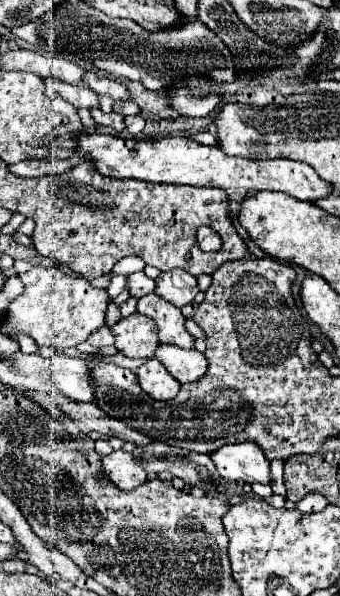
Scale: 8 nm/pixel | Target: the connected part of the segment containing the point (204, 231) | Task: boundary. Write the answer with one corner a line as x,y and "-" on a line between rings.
199,228
197,242
199,242
199,248
205,250
205,252
213,252
213,250
221,248
221,238
211,228

